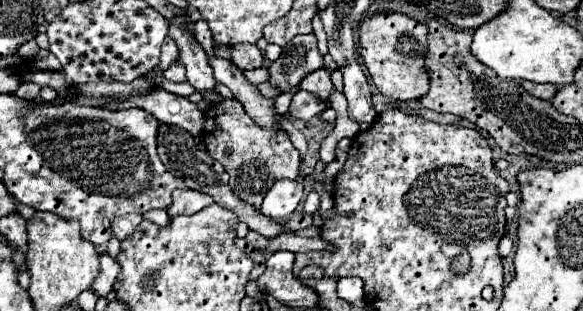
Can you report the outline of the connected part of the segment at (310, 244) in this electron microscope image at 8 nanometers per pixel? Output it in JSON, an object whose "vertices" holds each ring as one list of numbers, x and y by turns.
{"vertices":[[249,230,249,234,245,238,255,244,261,252,265,252,265,250,269,250,269,252,277,252,277,250,309,252,309,250,329,250,331,248,319,236,317,238,303,238,291,230,283,230,283,234,273,236,273,238,265,238,265,236]]}

